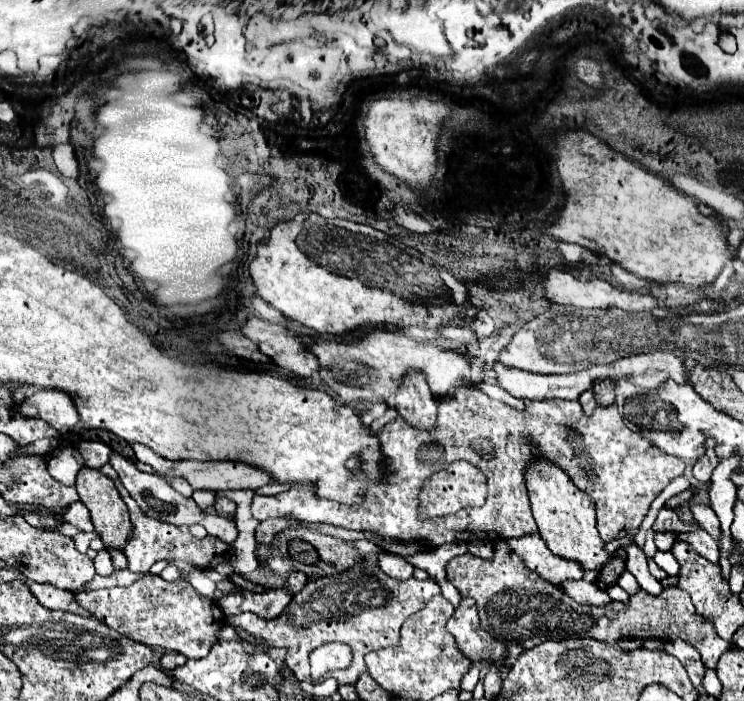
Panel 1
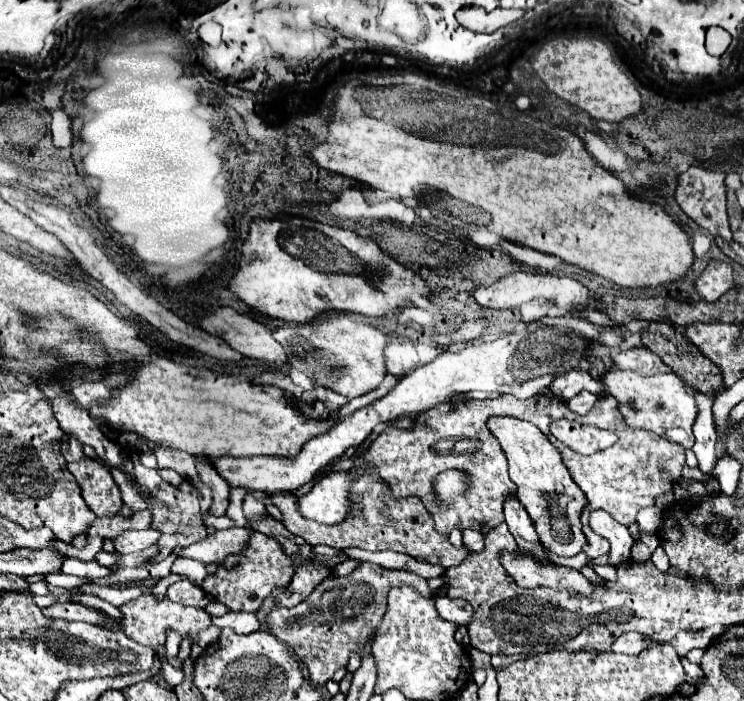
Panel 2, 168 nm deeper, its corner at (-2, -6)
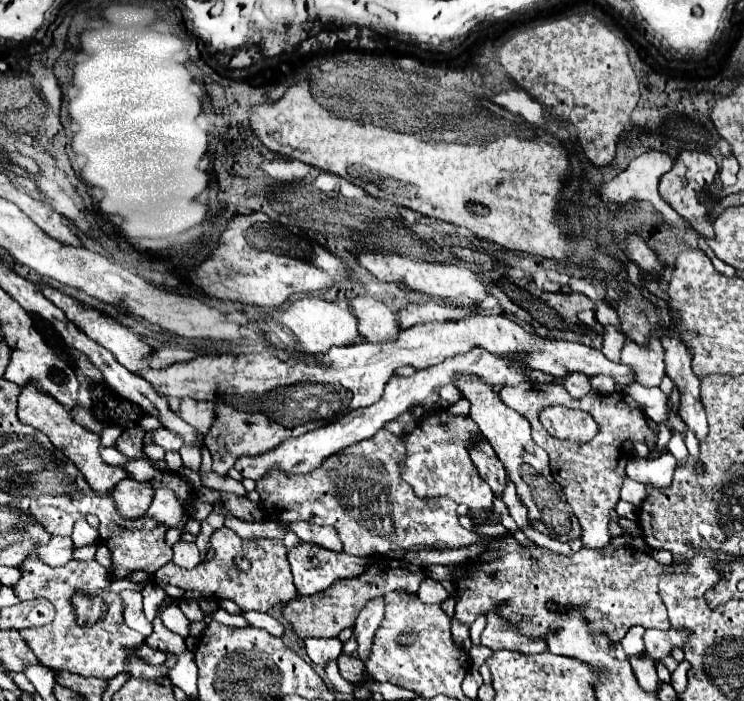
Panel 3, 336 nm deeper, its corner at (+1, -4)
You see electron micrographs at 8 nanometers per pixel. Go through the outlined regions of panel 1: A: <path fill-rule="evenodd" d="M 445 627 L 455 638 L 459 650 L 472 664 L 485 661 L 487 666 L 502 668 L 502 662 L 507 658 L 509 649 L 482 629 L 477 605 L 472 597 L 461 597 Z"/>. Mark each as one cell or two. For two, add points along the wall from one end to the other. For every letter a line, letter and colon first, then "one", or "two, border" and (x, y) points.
A: one

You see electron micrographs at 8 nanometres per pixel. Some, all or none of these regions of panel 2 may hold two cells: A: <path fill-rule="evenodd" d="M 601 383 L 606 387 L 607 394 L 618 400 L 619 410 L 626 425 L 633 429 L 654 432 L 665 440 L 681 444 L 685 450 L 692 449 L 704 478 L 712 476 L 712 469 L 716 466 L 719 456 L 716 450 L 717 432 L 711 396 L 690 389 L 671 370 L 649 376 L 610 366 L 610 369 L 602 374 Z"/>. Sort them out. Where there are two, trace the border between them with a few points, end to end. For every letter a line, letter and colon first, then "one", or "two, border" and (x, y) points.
A: two, border (694, 390), (692, 394), (695, 397), (696, 416), (691, 427), (694, 437), (692, 448)

